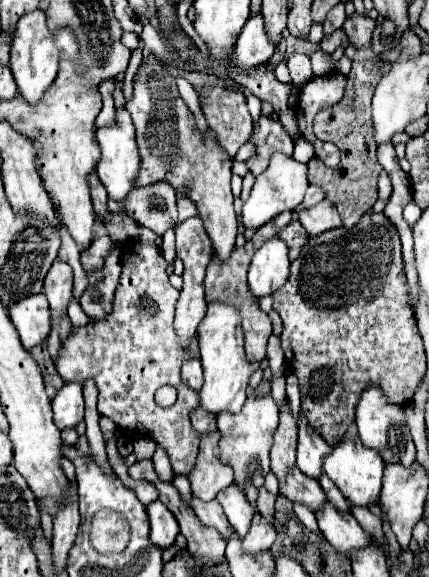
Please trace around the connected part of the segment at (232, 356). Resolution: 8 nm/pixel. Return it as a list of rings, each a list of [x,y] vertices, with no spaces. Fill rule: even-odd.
[[[209,304],[209,310],[199,324],[199,350],[205,372],[205,382],[199,390],[199,406],[211,414],[239,412],[245,402],[245,388],[249,376],[257,368],[257,364],[251,364],[245,358],[241,318],[235,308],[227,304]]]

